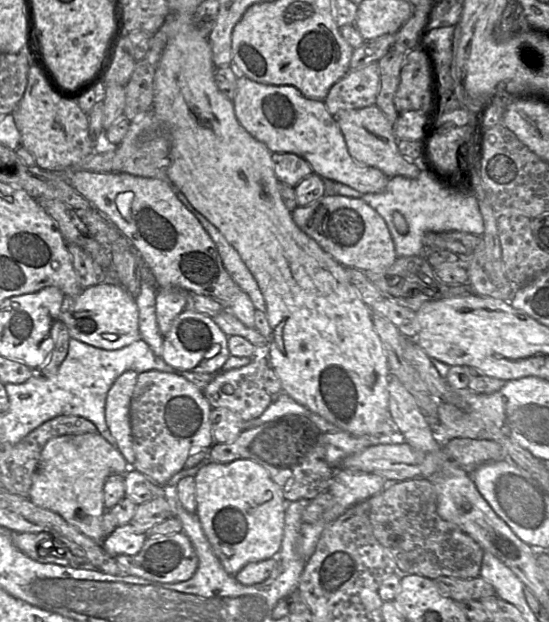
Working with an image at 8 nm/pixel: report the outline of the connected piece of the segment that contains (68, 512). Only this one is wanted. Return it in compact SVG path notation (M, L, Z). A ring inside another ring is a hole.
M98 432L63 435L50 439L43 447L33 475L29 499L38 507L61 516L67 523L97 543L103 541L101 520L104 512L103 487L112 474L124 475L130 467Z

